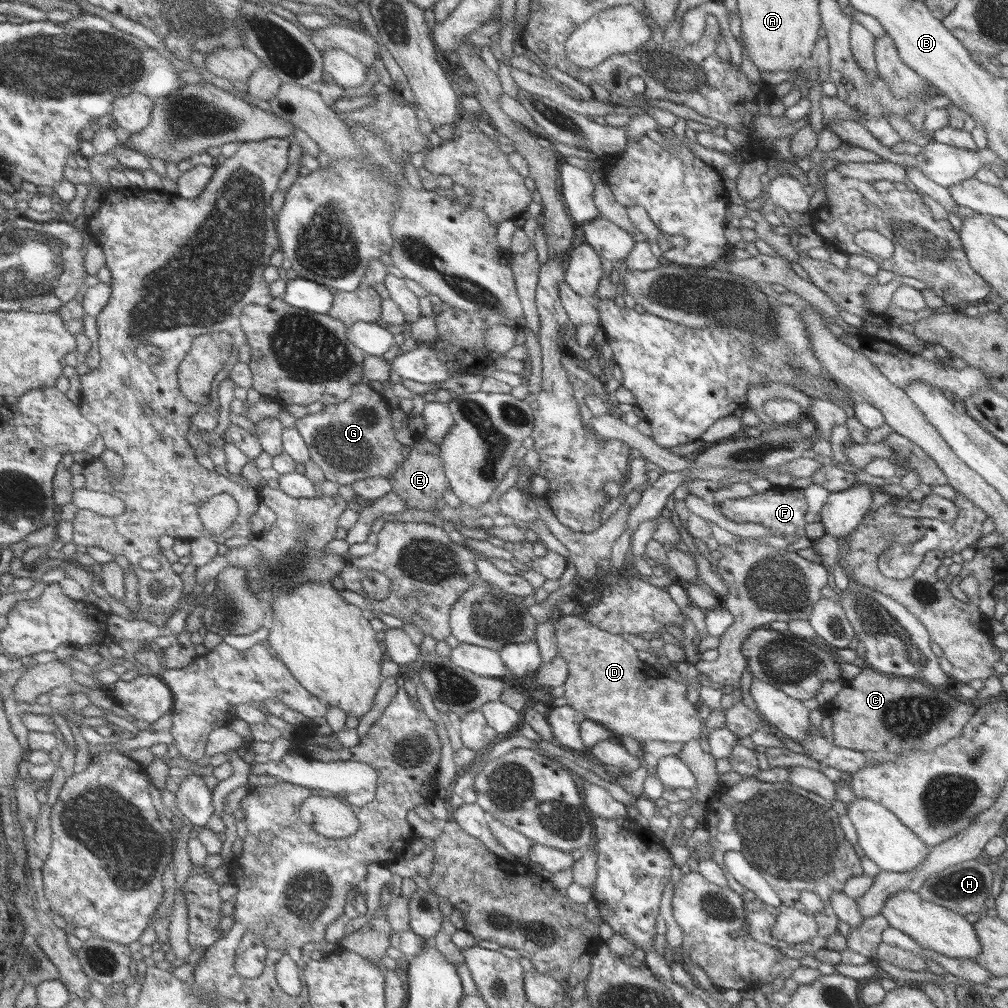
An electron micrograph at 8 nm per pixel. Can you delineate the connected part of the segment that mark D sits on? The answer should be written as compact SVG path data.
M578 612L573 615L557 614L554 622L557 656L568 663L568 676L564 684L567 706L580 712L585 719L605 726L616 741L622 740L622 736L634 738L641 744L651 740L682 744L692 739L700 740L703 723L700 722L697 706L687 700L685 682L670 680L664 673L642 662L636 655L636 650L626 640L622 640L620 635L600 630L584 618L585 616Z

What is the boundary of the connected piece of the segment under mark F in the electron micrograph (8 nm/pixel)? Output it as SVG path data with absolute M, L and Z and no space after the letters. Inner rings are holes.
M773 487L763 493L751 494L744 498L728 498L719 505L724 518L732 522L750 522L750 524L761 524L773 533L773 536L786 538L790 542L797 541L805 535L807 522L805 512L807 511L807 502L804 490L794 487Z

